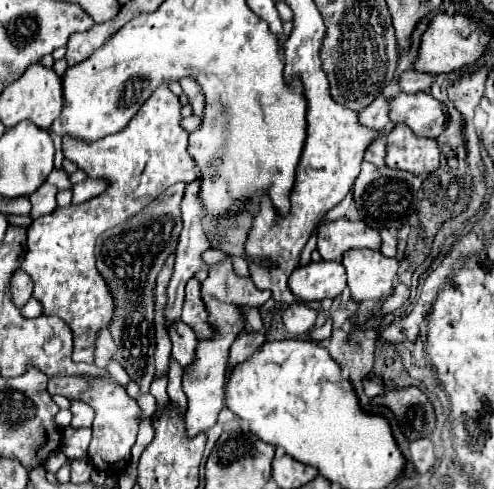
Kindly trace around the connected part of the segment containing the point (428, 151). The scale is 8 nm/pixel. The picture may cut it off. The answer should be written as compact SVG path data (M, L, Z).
M395 125L395 129L387 133L385 163L389 167L423 175L423 173L433 173L439 167L439 159L441 151L435 139L417 137L405 125Z

